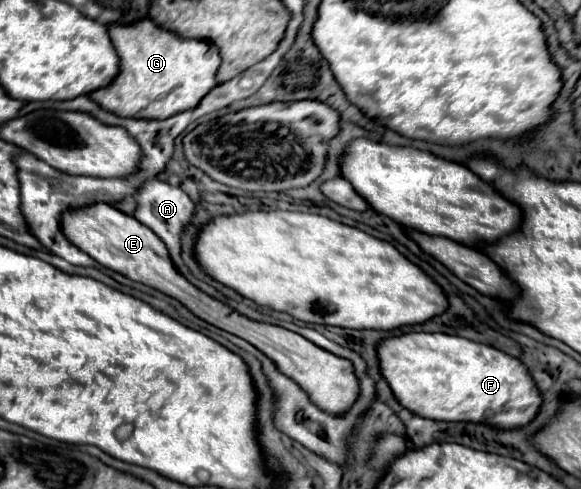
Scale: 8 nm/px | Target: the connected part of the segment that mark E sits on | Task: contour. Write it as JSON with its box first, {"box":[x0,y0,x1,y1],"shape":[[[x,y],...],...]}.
{"box":[63,204,359,416],"shape":[[[95,204],[89,208],[77,208],[77,210],[65,212],[63,232],[67,234],[67,238],[71,238],[71,242],[75,246],[79,246],[83,252],[87,252],[91,258],[95,258],[105,268],[111,268],[111,270],[127,276],[129,280],[147,284],[151,288],[157,288],[157,290],[177,298],[195,316],[203,318],[205,322],[251,342],[255,348],[259,348],[263,354],[267,354],[285,376],[295,380],[307,392],[311,402],[315,406],[319,406],[323,412],[343,416],[357,402],[359,382],[353,372],[351,360],[335,356],[335,354],[315,346],[313,342],[299,336],[297,332],[291,332],[291,330],[275,326],[275,324],[251,320],[251,318],[239,314],[237,310],[229,308],[227,304],[219,302],[217,298],[201,292],[187,278],[183,278],[183,274],[177,270],[175,262],[169,256],[165,242],[153,230],[149,230],[145,224],[141,224],[137,218],[127,216],[109,204]]]}

